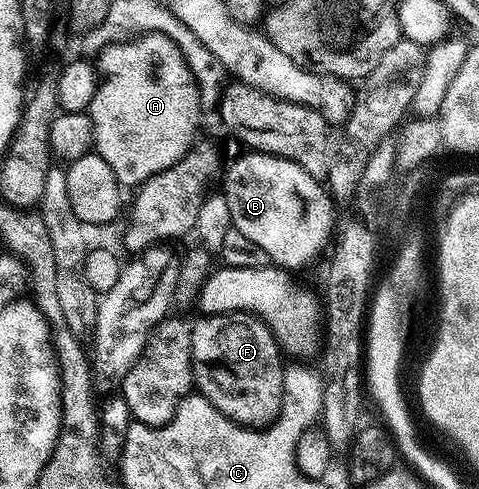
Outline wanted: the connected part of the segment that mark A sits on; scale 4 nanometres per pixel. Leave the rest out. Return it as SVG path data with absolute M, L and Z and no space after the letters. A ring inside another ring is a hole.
M141 33L136 37L125 37L122 43L103 48L101 56L95 59L99 82L87 112L93 122L93 146L96 154L101 155L107 165L111 165L115 177L125 189L140 187L160 171L166 171L180 161L194 146L198 138L197 126L203 118L201 90L197 87L194 68L189 68L176 41L163 34Z

